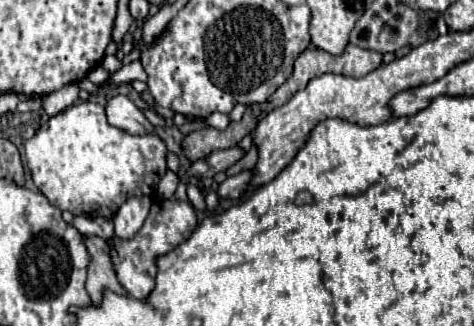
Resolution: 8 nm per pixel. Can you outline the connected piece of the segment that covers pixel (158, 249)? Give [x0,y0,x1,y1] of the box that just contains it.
[110,198,198,302]

